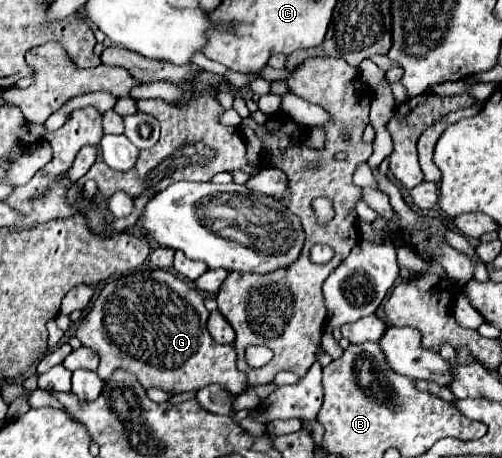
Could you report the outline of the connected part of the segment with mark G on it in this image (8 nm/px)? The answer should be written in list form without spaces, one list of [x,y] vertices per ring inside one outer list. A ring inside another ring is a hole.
[[[164,270],[134,272],[118,280],[106,280],[98,298],[94,300],[90,312],[82,318],[78,326],[78,340],[96,350],[100,356],[98,376],[102,380],[110,378],[116,370],[126,370],[134,374],[144,390],[160,388],[168,394],[182,394],[190,390],[204,388],[208,384],[220,384],[230,396],[246,392],[248,378],[236,366],[236,350],[230,344],[218,344],[208,334],[206,322],[210,312],[204,308],[204,298],[198,290],[192,290],[182,278]]]

